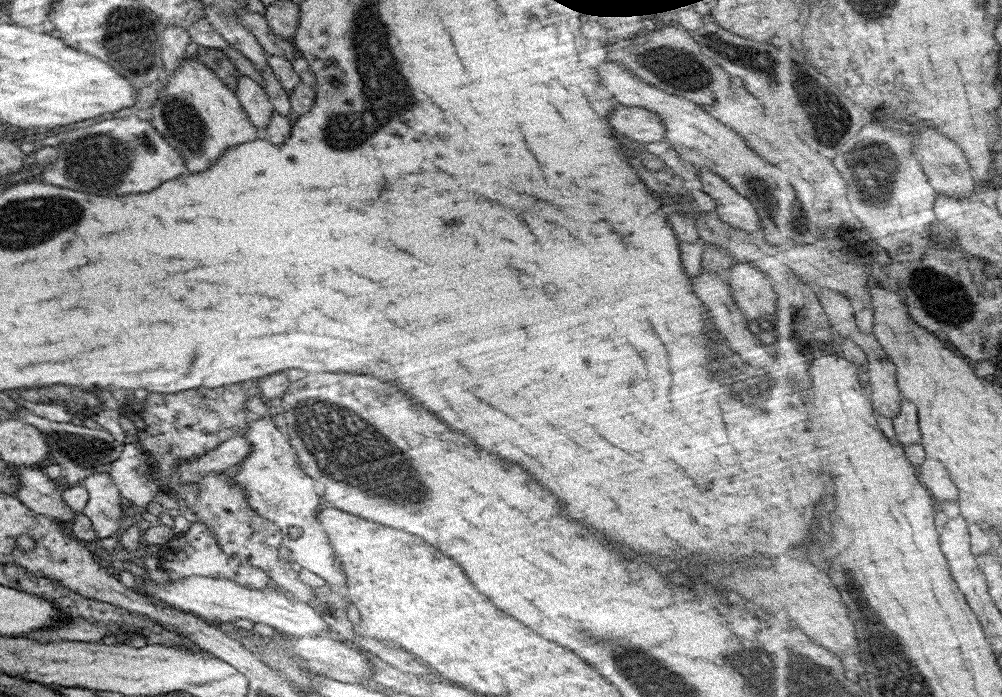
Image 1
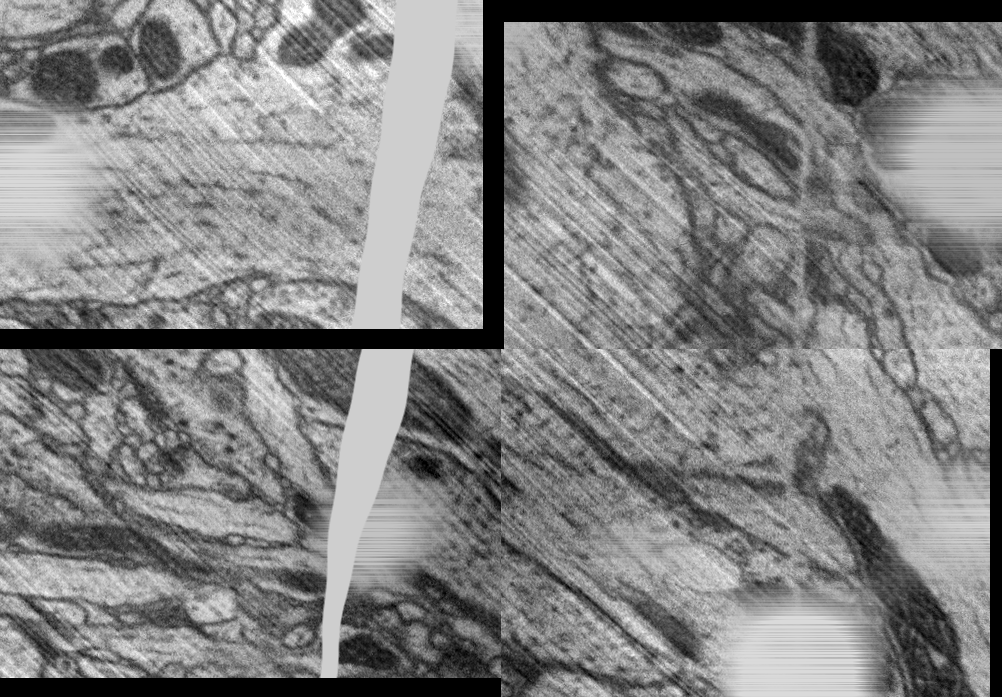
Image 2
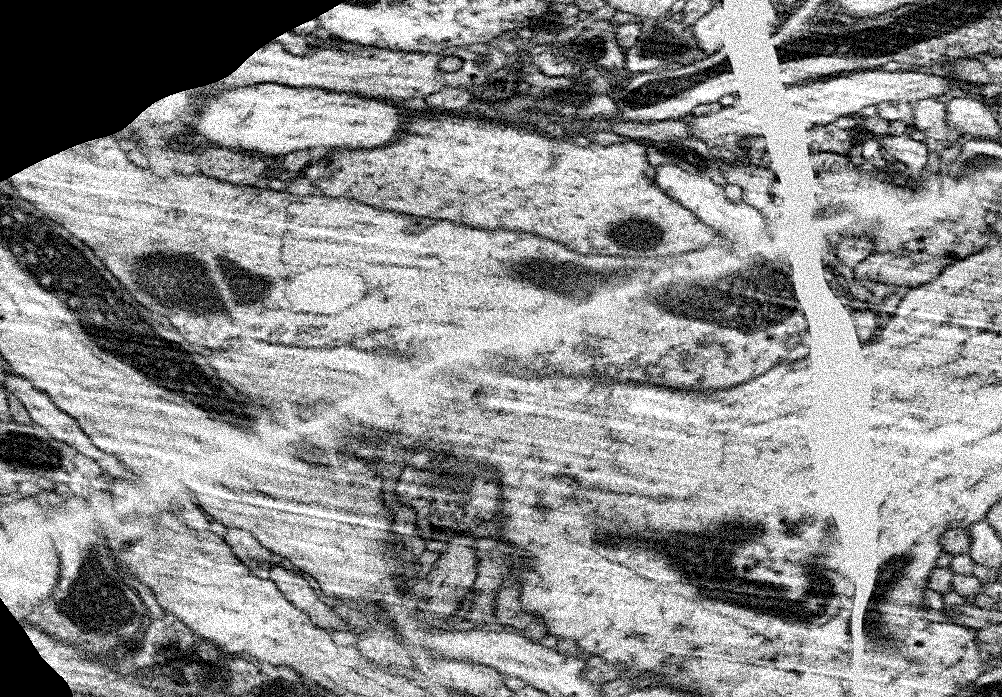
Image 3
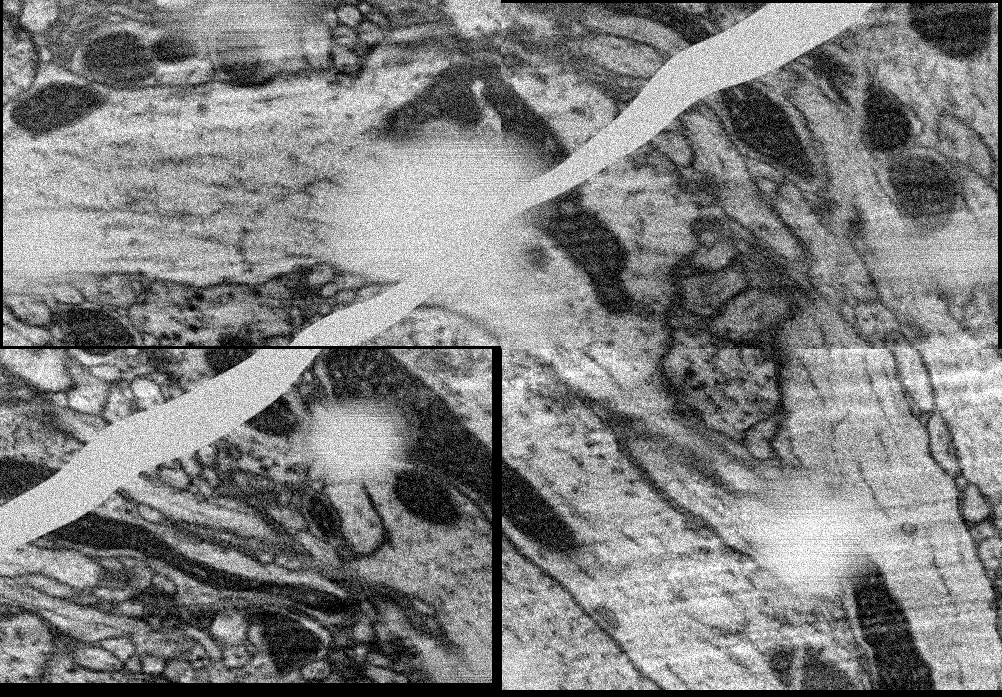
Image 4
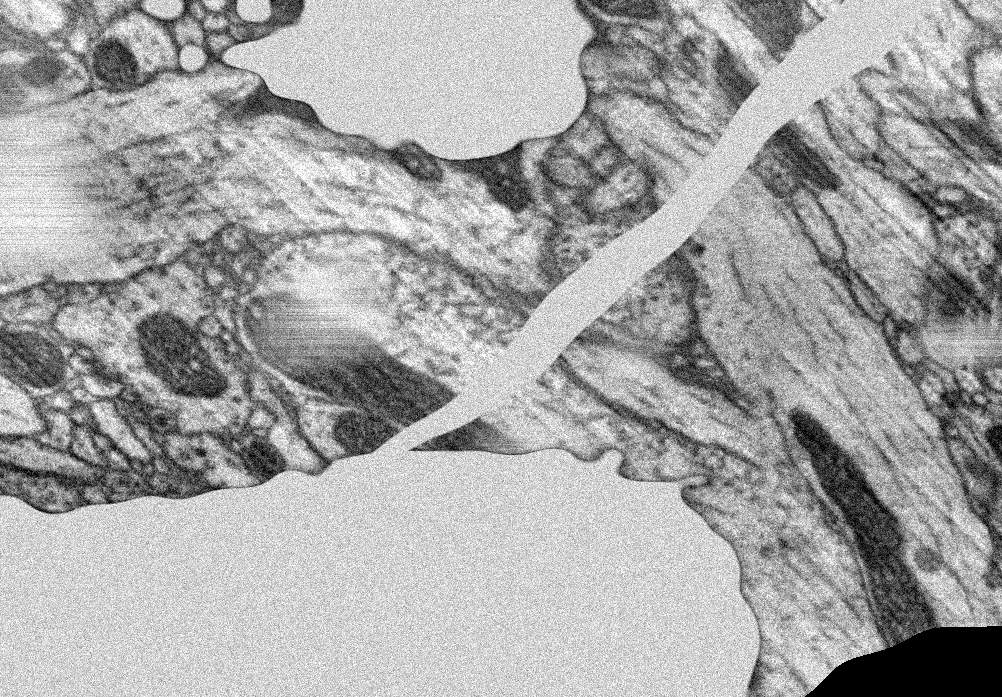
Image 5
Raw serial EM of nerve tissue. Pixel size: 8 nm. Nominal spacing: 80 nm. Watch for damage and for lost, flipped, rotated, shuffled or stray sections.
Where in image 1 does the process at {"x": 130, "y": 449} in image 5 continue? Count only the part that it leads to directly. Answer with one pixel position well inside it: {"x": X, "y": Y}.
{"x": 133, "y": 487}

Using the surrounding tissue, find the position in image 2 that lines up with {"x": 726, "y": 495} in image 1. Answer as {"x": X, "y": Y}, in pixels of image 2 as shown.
{"x": 730, "y": 430}

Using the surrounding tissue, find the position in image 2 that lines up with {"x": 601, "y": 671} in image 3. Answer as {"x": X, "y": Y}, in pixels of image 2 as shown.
{"x": 637, "y": 126}

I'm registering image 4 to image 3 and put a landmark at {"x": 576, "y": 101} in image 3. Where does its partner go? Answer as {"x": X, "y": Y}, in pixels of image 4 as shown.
{"x": 398, "y": 639}

